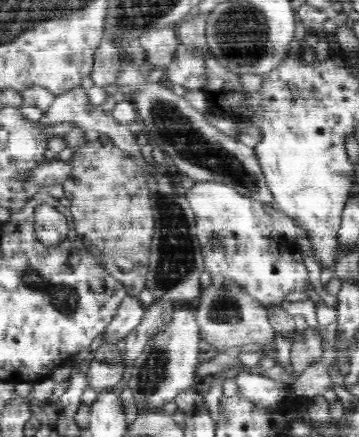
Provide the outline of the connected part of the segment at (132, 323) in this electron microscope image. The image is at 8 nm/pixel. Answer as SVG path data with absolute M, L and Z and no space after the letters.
M128 295L119 304L115 317L107 326L104 342L116 345L118 341L125 340L126 336L140 324L144 313L142 301L137 296Z

